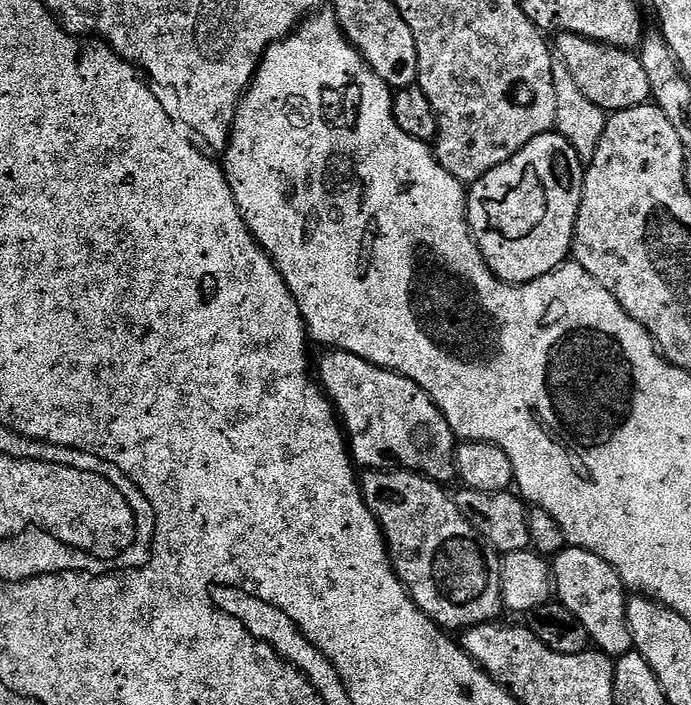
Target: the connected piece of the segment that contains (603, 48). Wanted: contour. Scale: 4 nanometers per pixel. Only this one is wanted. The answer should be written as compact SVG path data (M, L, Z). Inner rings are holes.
M561 32L555 40L555 55L566 62L566 70L570 70L578 90L582 90L582 94L586 94L586 98L606 114L630 110L651 101L650 78L646 78L646 70L642 70L642 62L635 51L615 48L573 32Z

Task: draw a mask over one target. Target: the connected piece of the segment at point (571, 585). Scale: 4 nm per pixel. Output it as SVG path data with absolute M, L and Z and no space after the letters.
M568 546L556 555L550 567L555 599L586 626L589 641L605 656L613 658L633 651L632 631L628 625L630 596L614 566L598 558L598 554L590 554L590 550Z

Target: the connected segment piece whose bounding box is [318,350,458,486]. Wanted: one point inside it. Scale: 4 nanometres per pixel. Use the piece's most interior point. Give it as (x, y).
(386, 417)

